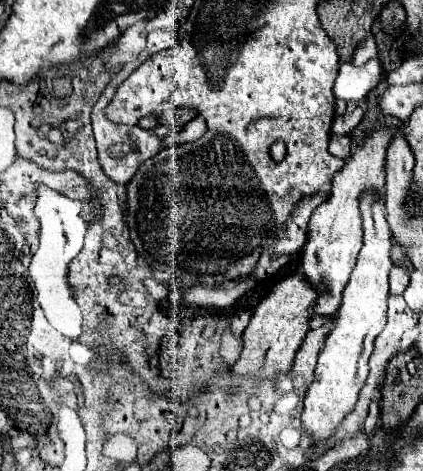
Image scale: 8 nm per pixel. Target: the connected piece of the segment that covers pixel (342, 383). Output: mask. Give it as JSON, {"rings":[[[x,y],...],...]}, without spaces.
{"rings":[[[372,193],[362,197],[362,223],[364,223],[364,247],[358,253],[354,271],[344,289],[342,305],[334,329],[326,337],[326,345],[318,355],[318,367],[314,383],[308,387],[304,399],[302,423],[304,429],[312,435],[314,443],[318,439],[334,435],[340,421],[354,409],[358,393],[368,377],[368,357],[374,349],[374,339],[386,325],[386,301],[388,301],[388,273],[392,267],[390,261],[390,227],[384,215],[382,199],[376,199]]]}

